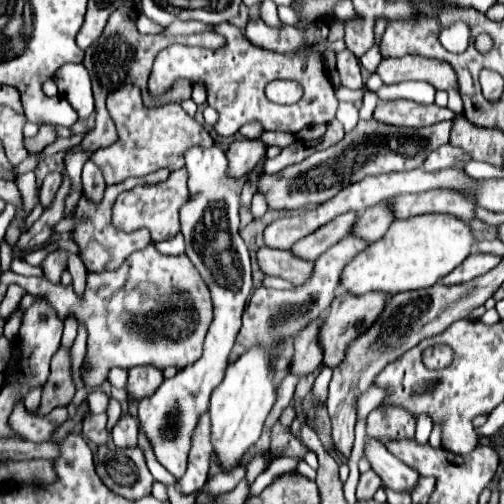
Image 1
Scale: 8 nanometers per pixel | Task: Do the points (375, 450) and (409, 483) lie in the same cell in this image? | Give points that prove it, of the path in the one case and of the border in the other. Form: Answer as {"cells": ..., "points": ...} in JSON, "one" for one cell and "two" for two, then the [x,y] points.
{"cells":"one","points":[[410,477]]}

